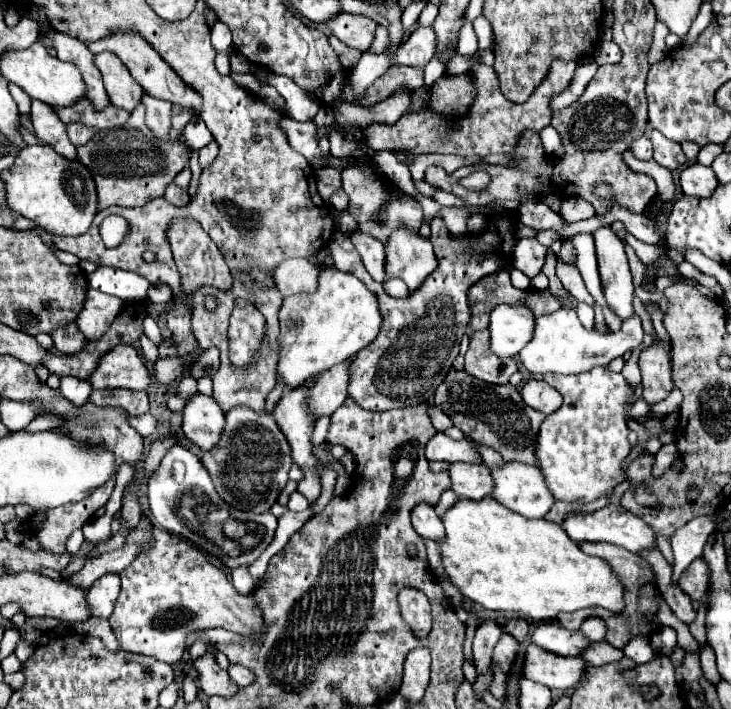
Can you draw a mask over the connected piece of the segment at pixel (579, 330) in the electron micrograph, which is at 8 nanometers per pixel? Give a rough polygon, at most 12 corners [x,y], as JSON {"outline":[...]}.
{"outline":[[561,308],[519,352],[531,374],[581,374],[643,342],[639,316],[599,334]]}

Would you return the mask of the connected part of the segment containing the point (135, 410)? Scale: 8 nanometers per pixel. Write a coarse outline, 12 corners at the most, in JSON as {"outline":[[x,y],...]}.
{"outline":[[93,390],[97,406],[123,408],[131,416],[149,412],[145,390]]}

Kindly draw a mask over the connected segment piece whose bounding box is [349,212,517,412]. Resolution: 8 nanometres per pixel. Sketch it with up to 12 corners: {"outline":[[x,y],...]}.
{"outline":[[513,212],[455,238],[409,298],[377,290],[379,336],[349,396],[385,412],[429,402],[471,320],[467,290],[509,266]]}

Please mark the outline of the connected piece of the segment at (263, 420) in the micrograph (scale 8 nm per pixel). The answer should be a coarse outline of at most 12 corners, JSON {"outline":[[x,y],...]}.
{"outline":[[227,412],[201,462],[219,496],[263,514],[289,480],[271,414]]}

